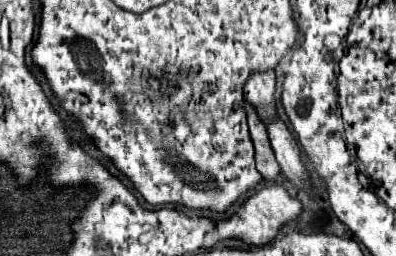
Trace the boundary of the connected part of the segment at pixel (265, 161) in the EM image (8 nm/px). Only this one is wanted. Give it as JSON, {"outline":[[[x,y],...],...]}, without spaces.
{"outline":[[[244,102],[244,110],[248,116],[250,138],[252,138],[254,150],[256,150],[256,168],[264,180],[276,180],[280,174],[280,166],[276,164],[276,158],[272,156],[272,148],[268,144],[268,134],[264,132],[264,122],[258,118],[258,112],[254,110],[254,106],[250,102]]]}

